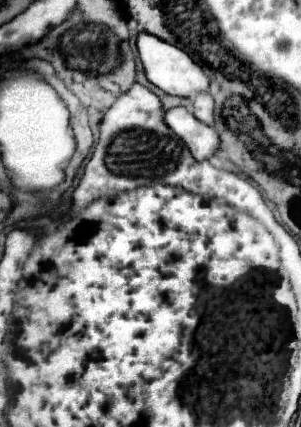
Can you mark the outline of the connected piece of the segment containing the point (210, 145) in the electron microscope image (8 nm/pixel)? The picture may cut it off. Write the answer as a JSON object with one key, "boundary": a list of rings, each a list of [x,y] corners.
{"boundary":[[[186,108],[168,110],[164,120],[174,130],[174,134],[178,134],[186,142],[186,146],[190,148],[192,156],[198,162],[210,160],[220,150],[222,142],[220,142],[216,130],[198,122],[194,118],[194,114],[190,114]]]}

